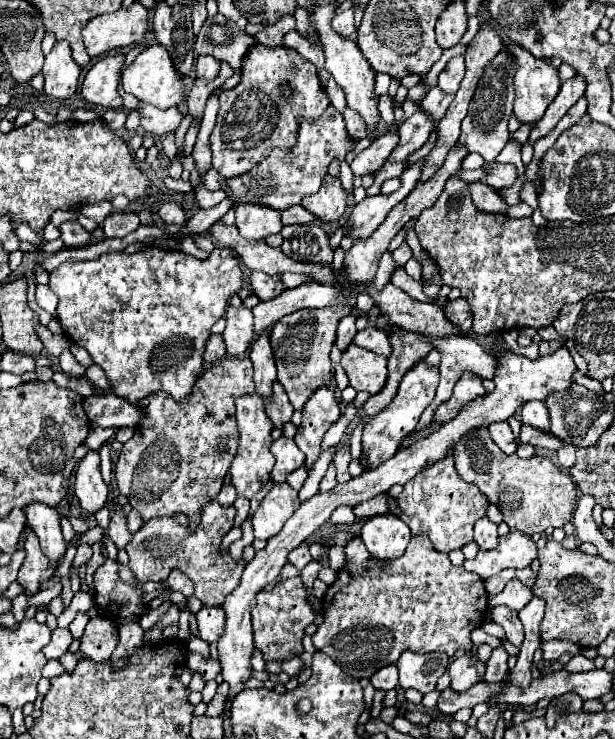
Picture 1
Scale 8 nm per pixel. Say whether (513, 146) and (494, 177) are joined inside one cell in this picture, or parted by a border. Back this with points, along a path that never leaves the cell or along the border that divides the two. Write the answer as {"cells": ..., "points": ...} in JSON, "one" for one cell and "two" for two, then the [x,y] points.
{"cells":"two","points":[[497,160],[497,162],[500,163],[514,163],[514,165],[516,165],[516,168],[518,169],[519,177]]}

